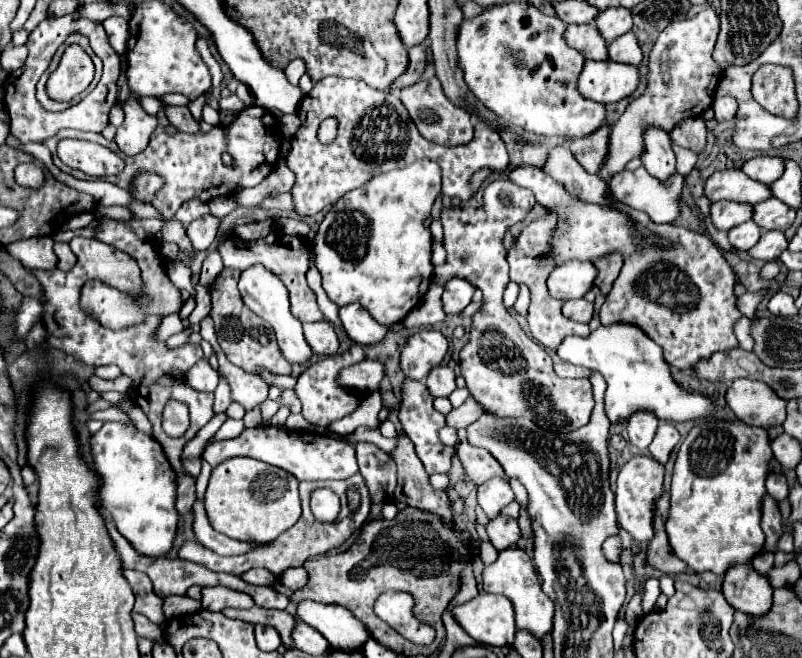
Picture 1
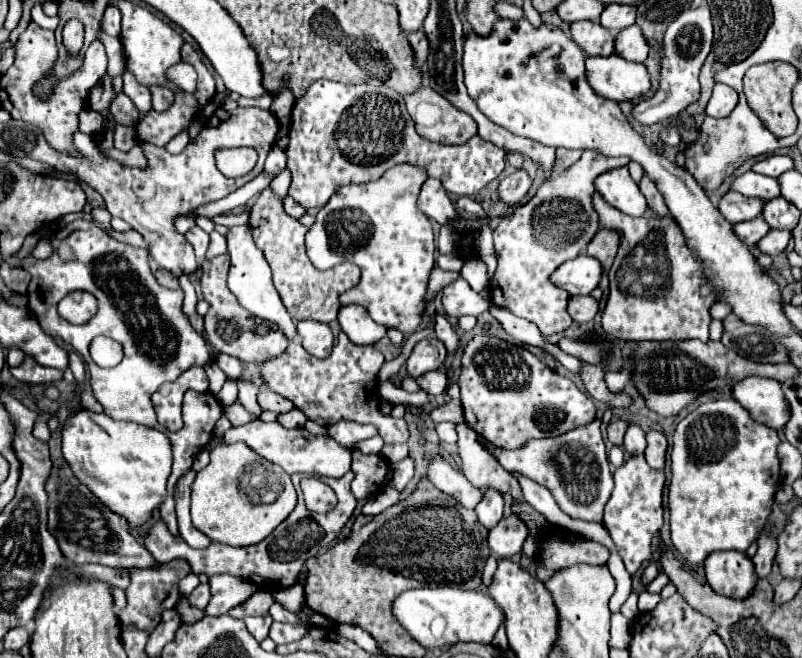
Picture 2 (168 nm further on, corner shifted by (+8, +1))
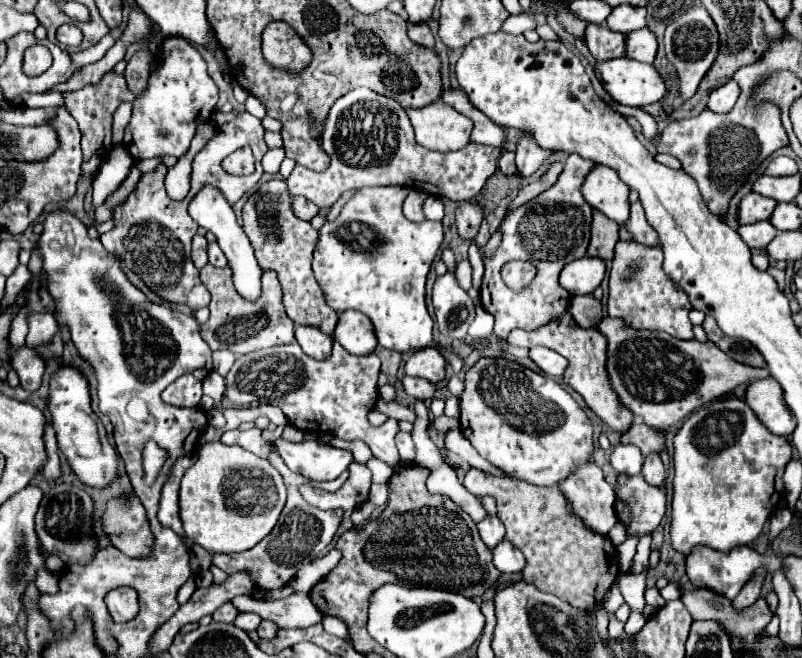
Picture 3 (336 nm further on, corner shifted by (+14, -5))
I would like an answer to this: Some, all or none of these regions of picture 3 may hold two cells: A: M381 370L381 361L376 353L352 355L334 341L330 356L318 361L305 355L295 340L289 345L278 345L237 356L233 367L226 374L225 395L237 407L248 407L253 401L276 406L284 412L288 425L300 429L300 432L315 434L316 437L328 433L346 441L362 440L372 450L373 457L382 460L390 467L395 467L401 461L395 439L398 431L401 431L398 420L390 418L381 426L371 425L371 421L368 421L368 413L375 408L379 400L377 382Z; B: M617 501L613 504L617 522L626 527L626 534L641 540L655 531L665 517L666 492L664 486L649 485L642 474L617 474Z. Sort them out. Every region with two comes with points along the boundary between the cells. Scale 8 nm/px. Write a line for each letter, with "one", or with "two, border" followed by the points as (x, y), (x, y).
A: one
B: one

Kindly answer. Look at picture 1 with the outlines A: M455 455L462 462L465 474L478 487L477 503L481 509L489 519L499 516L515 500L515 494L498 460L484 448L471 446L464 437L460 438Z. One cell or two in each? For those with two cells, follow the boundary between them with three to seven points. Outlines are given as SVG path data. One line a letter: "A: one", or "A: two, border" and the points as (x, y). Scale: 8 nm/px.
A: two, border (506, 478), (504, 476), (495, 476), (477, 485)

